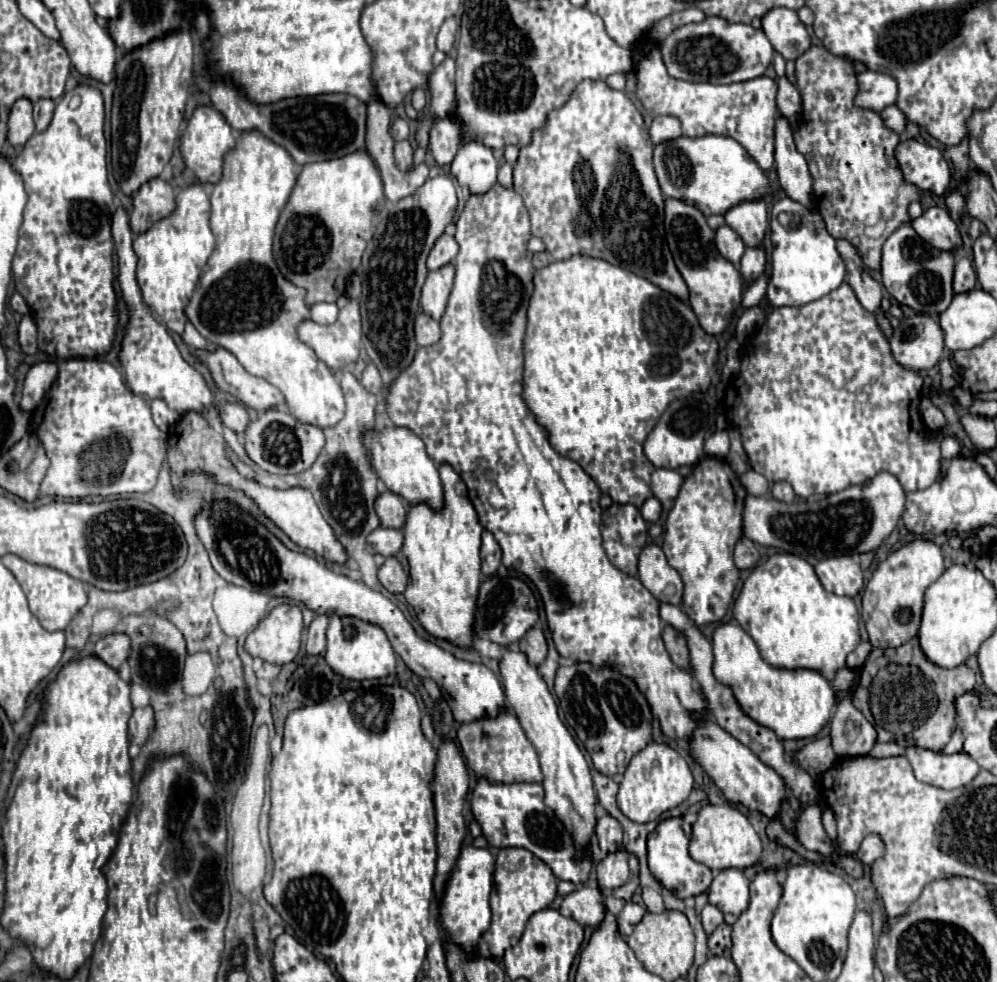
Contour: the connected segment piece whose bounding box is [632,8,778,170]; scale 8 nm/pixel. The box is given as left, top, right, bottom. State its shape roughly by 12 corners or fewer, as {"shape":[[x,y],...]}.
{"shape":[[706,14],[652,24],[632,50],[648,116],[674,116],[682,136],[730,136],[774,166],[776,82],[672,78],[662,42]]}

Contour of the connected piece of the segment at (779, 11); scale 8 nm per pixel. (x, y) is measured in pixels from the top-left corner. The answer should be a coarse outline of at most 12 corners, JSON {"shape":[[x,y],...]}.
{"shape":[[774,8],[762,18],[764,34],[784,60],[810,48],[798,14]]}

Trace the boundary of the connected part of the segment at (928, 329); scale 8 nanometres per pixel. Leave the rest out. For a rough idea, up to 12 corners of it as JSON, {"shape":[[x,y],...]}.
{"shape":[[928,314],[898,322],[890,348],[906,370],[940,362],[944,332]]}

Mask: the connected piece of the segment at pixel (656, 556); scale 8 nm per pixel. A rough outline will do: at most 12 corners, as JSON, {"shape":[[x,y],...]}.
{"shape":[[660,546],[638,554],[638,578],[660,602],[678,606],[680,574]]}

